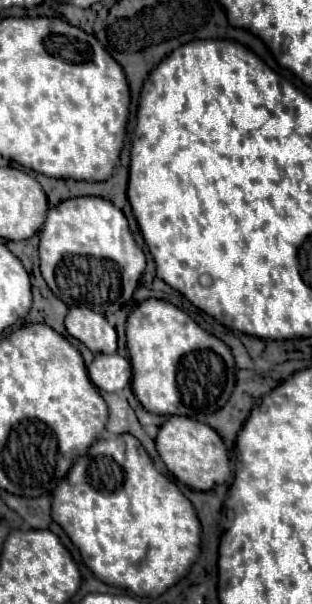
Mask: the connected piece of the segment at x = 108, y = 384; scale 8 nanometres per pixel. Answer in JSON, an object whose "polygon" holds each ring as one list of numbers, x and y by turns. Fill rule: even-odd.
{"polygon":[[98,353,92,365,88,367,88,375,90,375,90,381,98,389,116,393,116,391,122,391,130,383,132,367,130,367,130,361,120,357,118,353,114,355]]}

